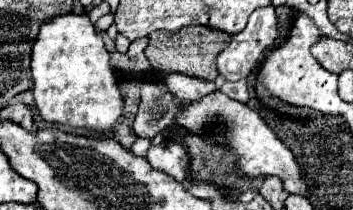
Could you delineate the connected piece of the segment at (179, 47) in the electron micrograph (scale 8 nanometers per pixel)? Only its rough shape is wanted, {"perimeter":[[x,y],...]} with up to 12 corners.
{"perimeter":[[153,32],[145,56],[163,74],[215,80],[229,34]]}

